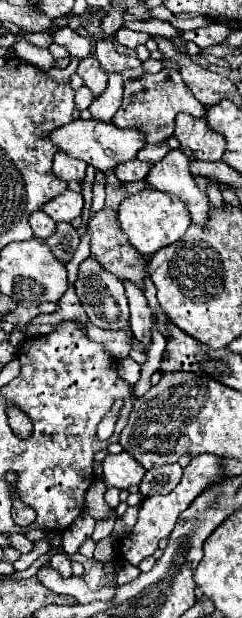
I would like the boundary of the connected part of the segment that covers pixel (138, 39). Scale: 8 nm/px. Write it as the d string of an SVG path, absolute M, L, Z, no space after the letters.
M120 28L120 30L116 32L116 40L118 40L122 46L126 46L126 48L134 50L136 46L140 46L140 44L146 44L146 42L150 40L150 34L146 34L146 32L134 32L134 30Z

